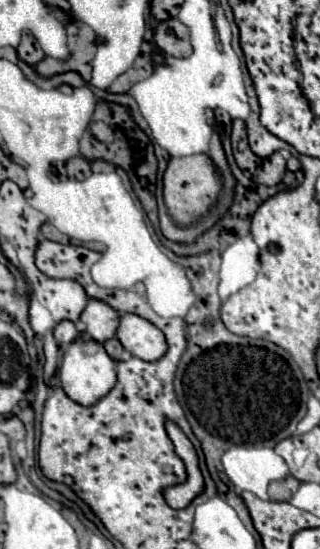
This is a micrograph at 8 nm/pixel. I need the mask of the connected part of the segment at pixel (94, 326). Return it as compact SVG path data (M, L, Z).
M89 300L89 304L85 306L81 320L87 326L87 334L97 340L97 342L105 342L109 338L115 336L117 326L119 326L119 312L113 310L107 302L101 300Z

